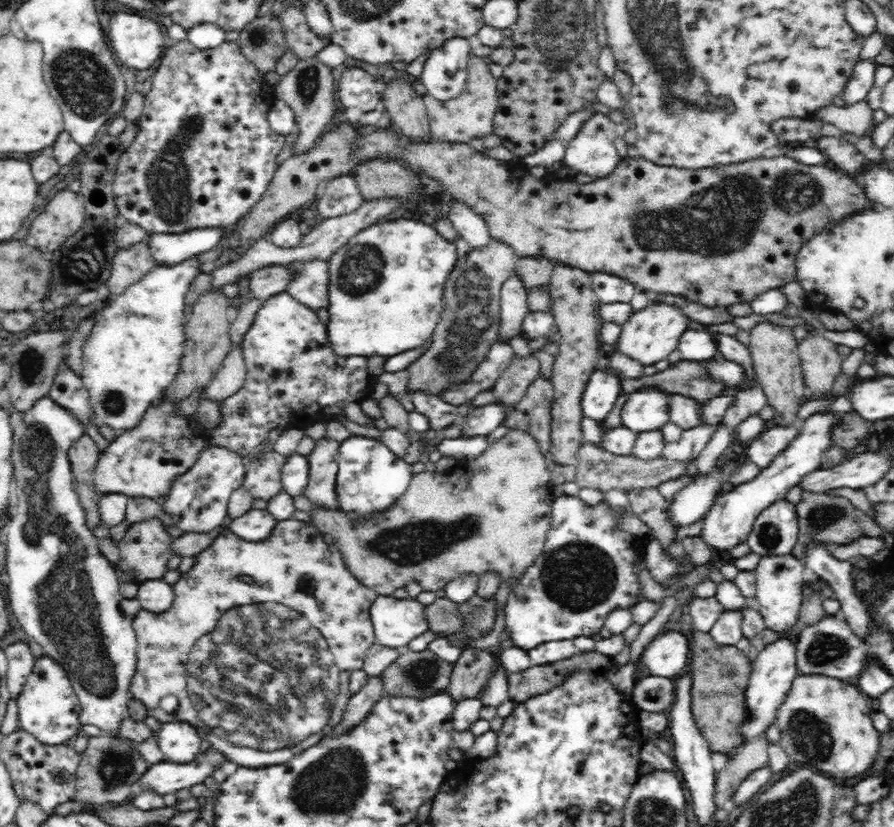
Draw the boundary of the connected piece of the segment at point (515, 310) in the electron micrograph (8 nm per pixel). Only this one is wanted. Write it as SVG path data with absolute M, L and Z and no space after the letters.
M517 275L508 278L500 292L501 321L498 333L502 343L510 342L520 334L528 310L527 292L522 288Z

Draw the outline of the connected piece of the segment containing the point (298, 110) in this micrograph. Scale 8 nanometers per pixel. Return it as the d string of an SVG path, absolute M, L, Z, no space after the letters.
M317 55L299 59L293 69L281 76L276 84L267 87L272 91L275 98L285 102L286 106L291 108L293 112L296 138L292 144L292 156L306 154L326 134L326 128L332 127L331 122L334 120L334 114L336 114L332 68L321 61Z

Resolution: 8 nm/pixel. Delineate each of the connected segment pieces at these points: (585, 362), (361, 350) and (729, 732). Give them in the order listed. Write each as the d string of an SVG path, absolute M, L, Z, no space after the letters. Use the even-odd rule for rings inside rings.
M554 262L552 278L546 287L549 302L551 302L553 324L558 327L561 334L558 354L553 356L553 373L551 374L554 398L551 404L552 410L550 410L552 418L550 457L553 463L560 466L576 465L577 453L585 443L581 428L584 416L580 401L584 387L598 362L596 336L602 324L598 322L597 314L597 306L600 302L591 287L591 273L564 263Z
M418 220L375 223L358 232L328 257L328 326L326 336L338 356L394 356L425 346L438 324L445 280L454 268L456 246L432 225Z
M694 630L692 640L692 659L688 660L687 676L691 678L690 708L692 718L708 741L709 749L720 754L731 754L736 747L746 743L741 736L742 726L751 719L748 713L748 678L752 676L752 662L742 650L735 646L714 642L709 632Z

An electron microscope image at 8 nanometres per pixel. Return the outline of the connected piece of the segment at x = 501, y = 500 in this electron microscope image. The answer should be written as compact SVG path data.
M510 428L500 440L490 443L490 446L482 452L474 460L474 470L458 470L454 474L438 474L437 471L429 472L423 471L419 474L413 474L412 483L405 496L402 496L396 504L385 512L383 515L376 516L374 522L369 523L367 526L356 526L353 524L350 517L336 509L327 509L318 505L314 505L310 514L310 527L323 534L330 534L334 538L334 542L338 549L344 553L344 563L347 565L348 570L364 585L376 592L377 595L390 596L394 590L404 587L407 582L411 580L418 581L424 591L436 592L437 590L444 589L445 584L452 580L460 573L476 573L480 574L482 571L496 569L500 571L500 580L518 580L523 572L528 569L536 561L538 556L544 553L544 546L547 539L547 532L551 528L551 512L552 507L549 502L550 487L550 470L544 460L544 454L540 449L539 443L536 438L529 434L526 430L519 430L518 428Z

